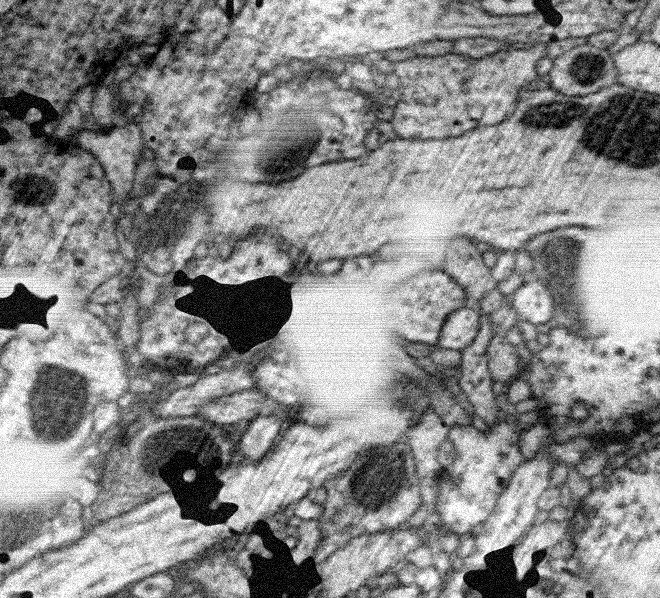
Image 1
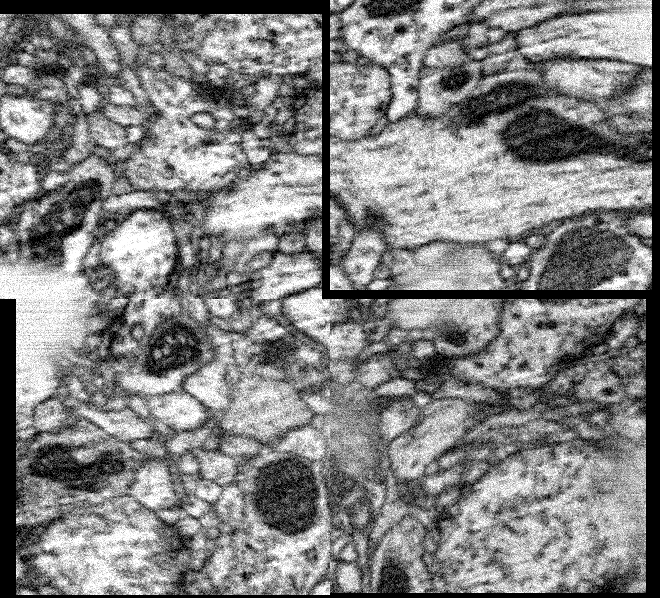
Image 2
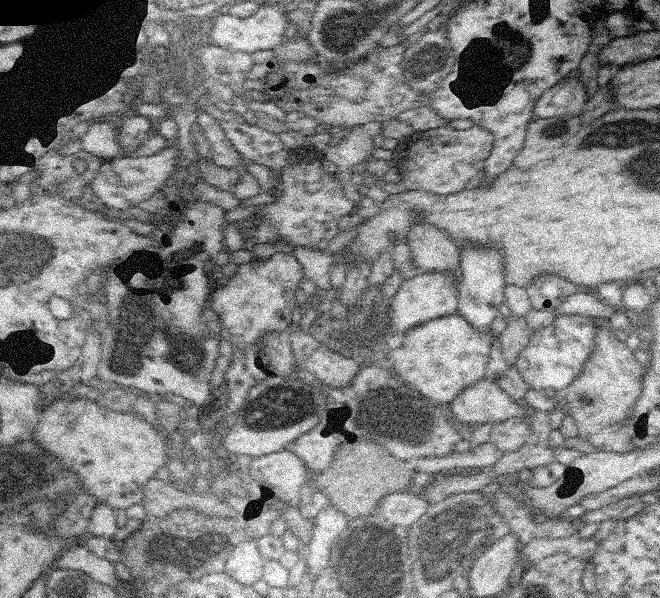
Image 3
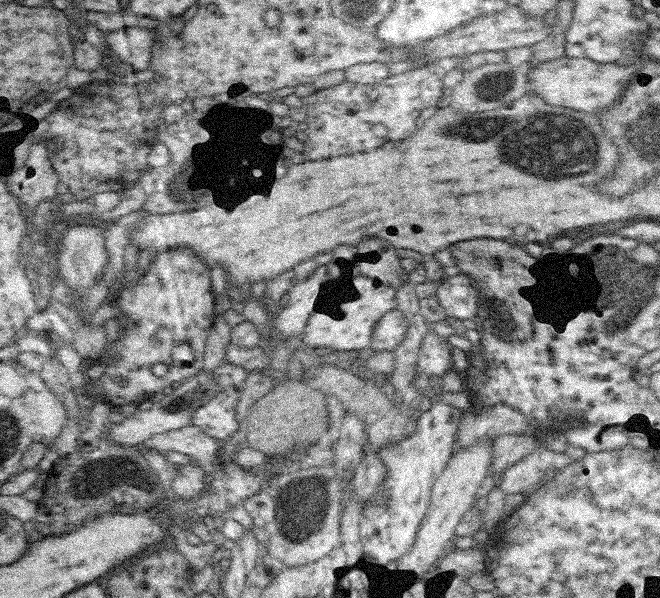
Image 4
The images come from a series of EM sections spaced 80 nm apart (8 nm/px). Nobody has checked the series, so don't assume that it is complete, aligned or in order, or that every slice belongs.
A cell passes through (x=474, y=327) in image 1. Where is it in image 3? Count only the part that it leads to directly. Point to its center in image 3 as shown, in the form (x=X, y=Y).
(x=484, y=404)

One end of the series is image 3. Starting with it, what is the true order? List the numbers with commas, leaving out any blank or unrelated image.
3, 2, 4, 1

